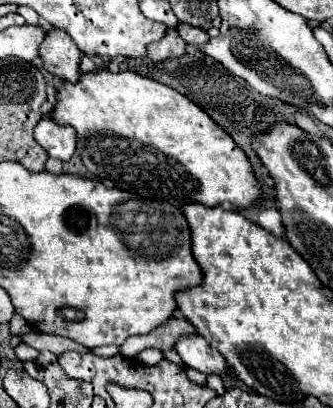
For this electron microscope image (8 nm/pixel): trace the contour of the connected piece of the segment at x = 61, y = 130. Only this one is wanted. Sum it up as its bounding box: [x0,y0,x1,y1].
[34,116,76,162]

